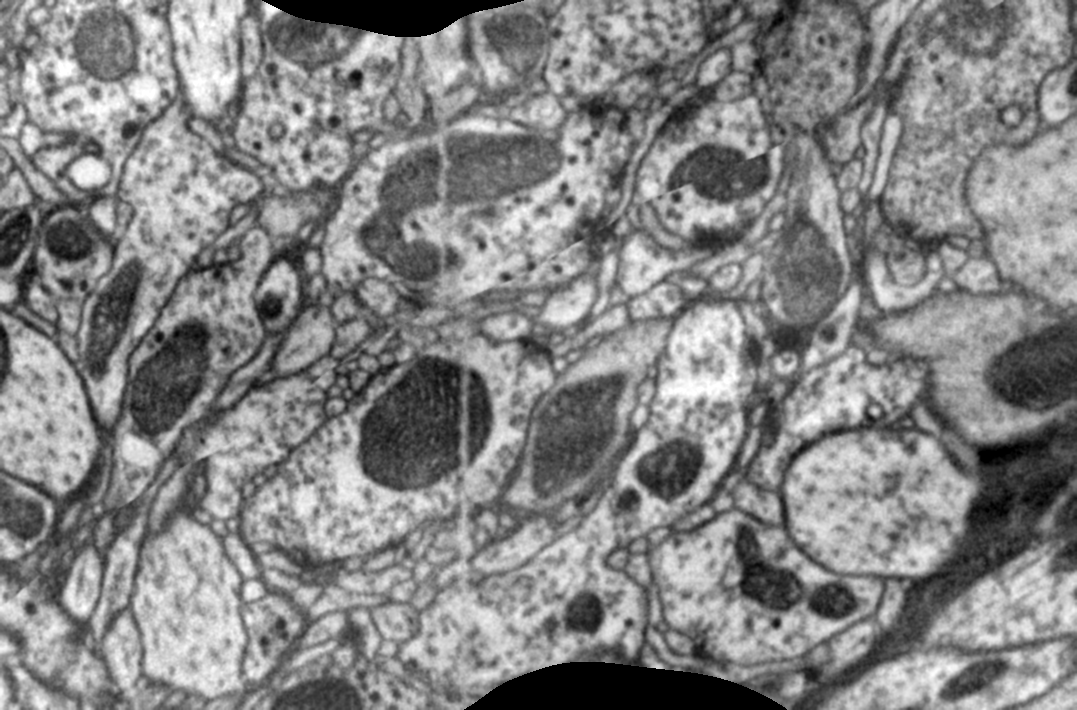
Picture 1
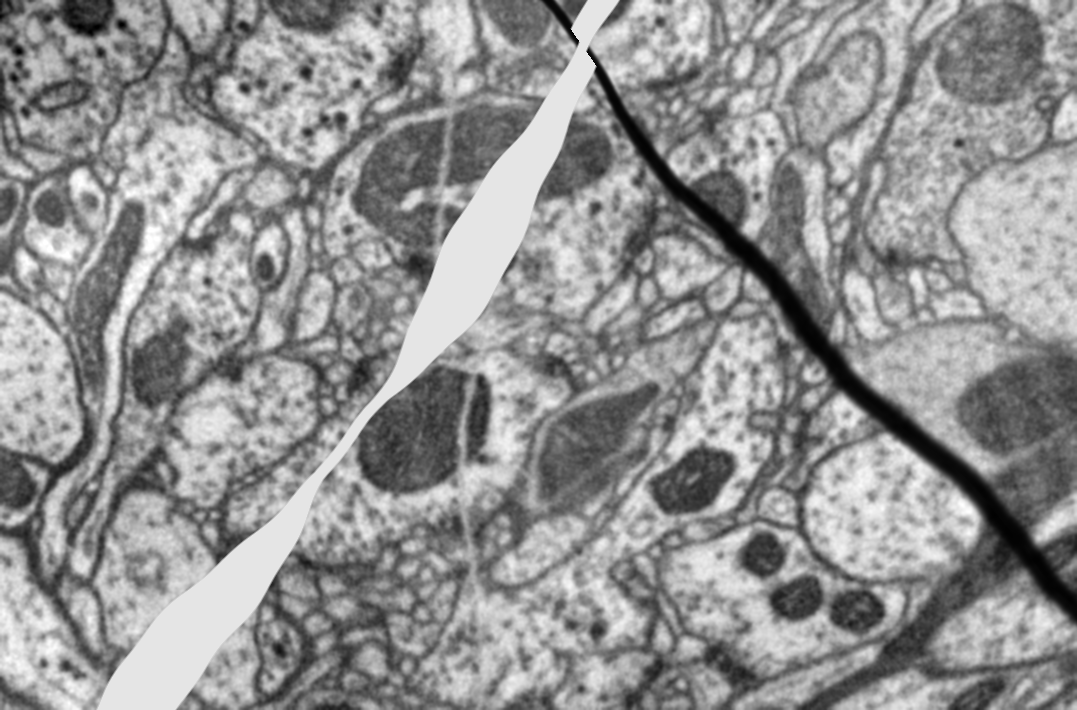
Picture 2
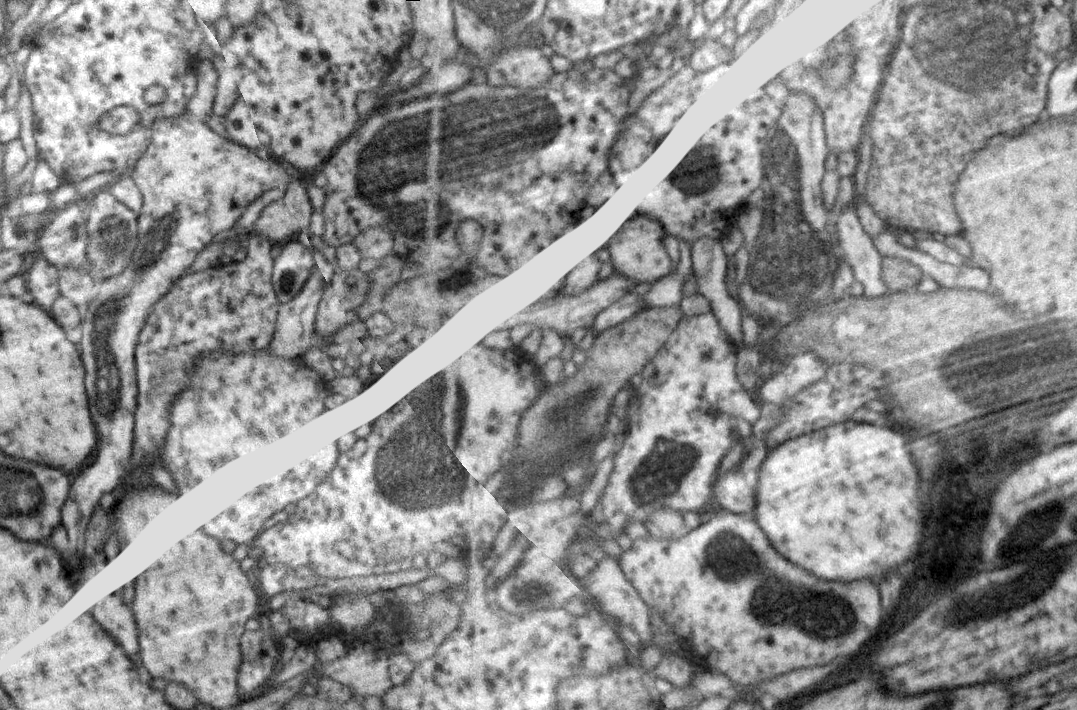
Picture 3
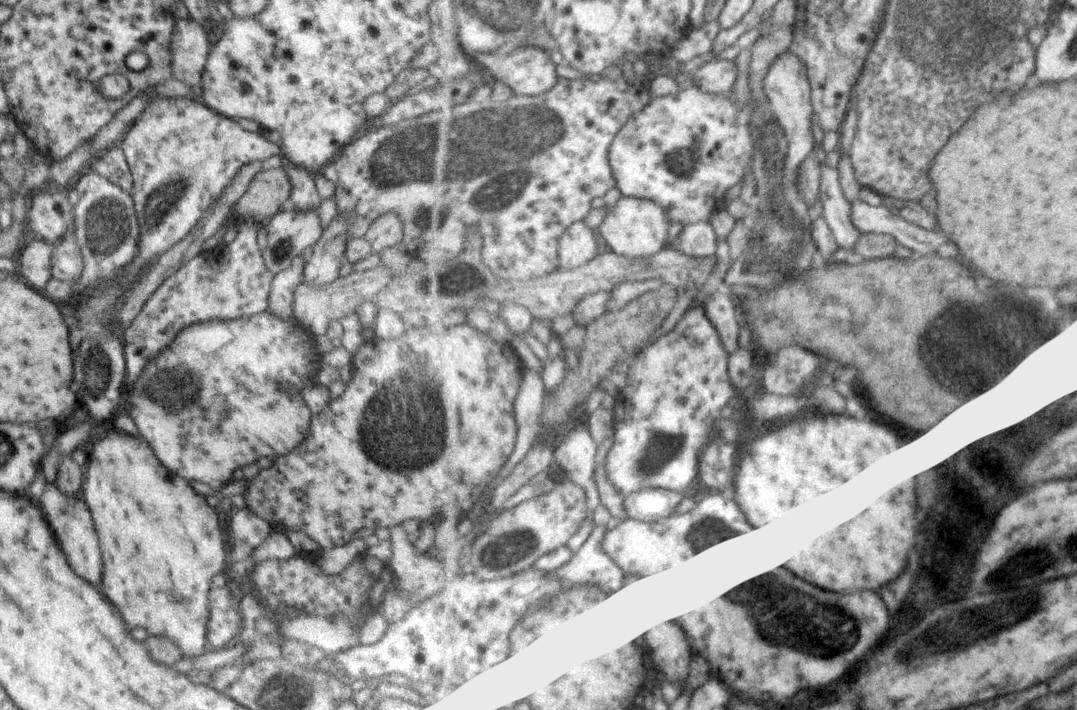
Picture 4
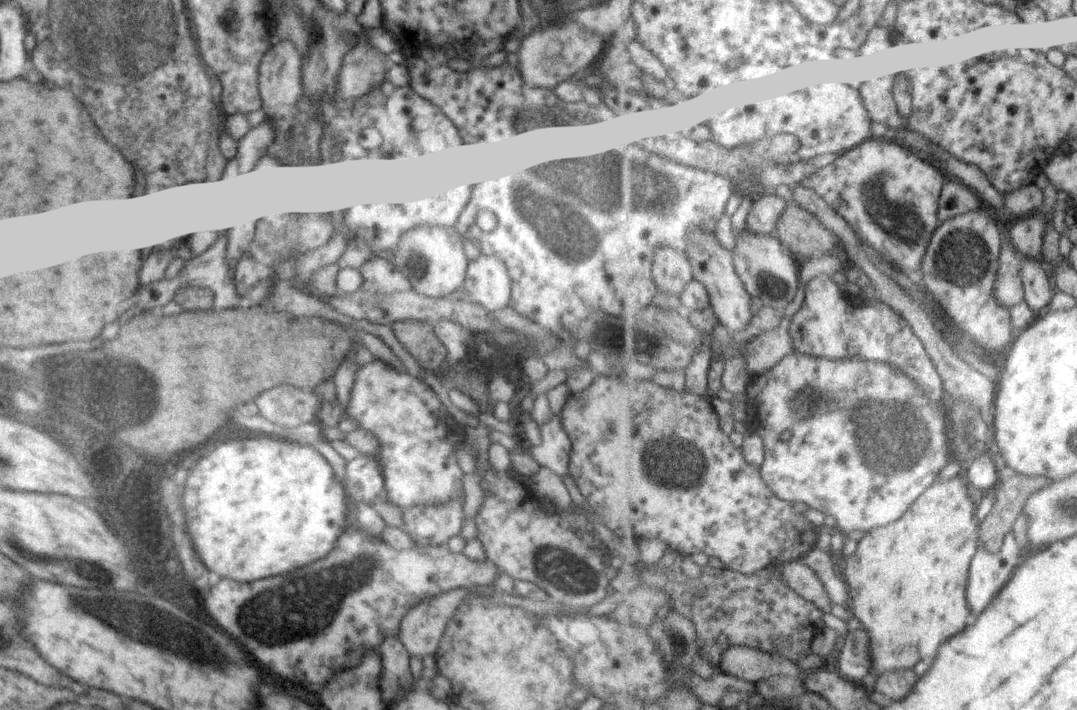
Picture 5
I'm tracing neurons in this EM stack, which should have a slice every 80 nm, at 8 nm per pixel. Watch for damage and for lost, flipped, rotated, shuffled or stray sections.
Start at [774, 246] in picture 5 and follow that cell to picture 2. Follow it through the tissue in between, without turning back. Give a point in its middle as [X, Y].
[267, 260]

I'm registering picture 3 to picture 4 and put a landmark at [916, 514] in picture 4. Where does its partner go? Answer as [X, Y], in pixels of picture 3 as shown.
[905, 494]

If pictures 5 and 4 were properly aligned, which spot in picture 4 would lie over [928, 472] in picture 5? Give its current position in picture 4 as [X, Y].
[133, 413]

